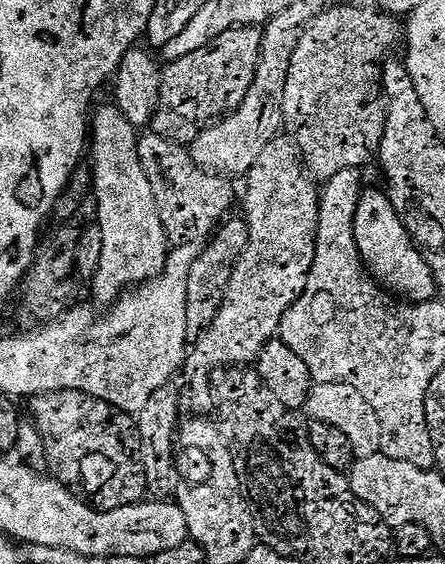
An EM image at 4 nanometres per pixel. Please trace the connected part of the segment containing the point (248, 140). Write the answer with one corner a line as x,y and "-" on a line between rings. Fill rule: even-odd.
274,42
265,43
254,73
252,88
248,88
248,96
244,96
240,108
222,121
205,127
194,146
189,147
195,164
215,176
247,175
260,152
264,152
263,147
283,129
282,87
286,84
286,67
290,65
290,55
289,49
281,50

